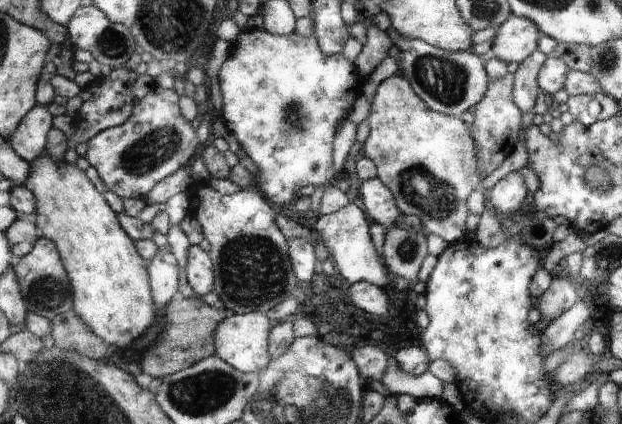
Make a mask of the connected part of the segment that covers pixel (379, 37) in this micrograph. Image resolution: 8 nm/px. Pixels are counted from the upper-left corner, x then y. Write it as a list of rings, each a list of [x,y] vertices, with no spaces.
[[[377,26],[368,29],[368,37],[364,43],[362,51],[359,53],[355,66],[361,76],[366,78],[373,73],[377,65],[388,56],[389,48],[394,44],[391,42],[387,32],[381,31]]]

